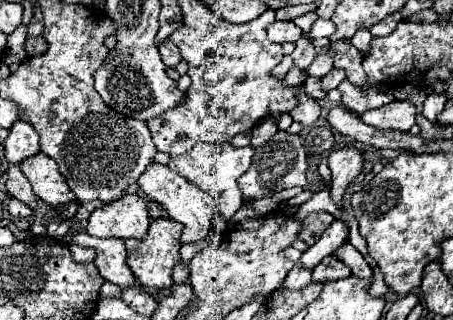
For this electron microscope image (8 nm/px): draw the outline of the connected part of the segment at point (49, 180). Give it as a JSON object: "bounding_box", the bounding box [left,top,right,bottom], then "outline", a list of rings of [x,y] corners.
{"bounding_box":[20,153,74,205],"outline":[[[36,153],[34,157],[28,157],[20,163],[22,173],[32,183],[34,193],[48,205],[66,205],[74,201],[74,193],[66,185],[64,177],[58,171],[58,165],[54,159],[46,157],[46,153]]]}

